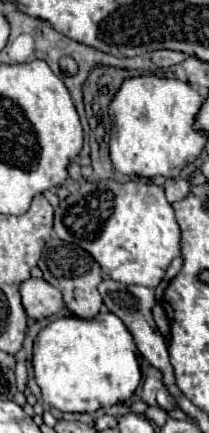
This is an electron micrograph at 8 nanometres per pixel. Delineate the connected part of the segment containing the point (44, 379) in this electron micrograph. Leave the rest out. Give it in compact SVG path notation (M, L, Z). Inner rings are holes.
M102 310L92 320L68 316L42 328L34 342L34 374L44 400L62 412L96 412L104 406L126 402L142 380L136 342L130 330L126 330L124 322L108 310Z

